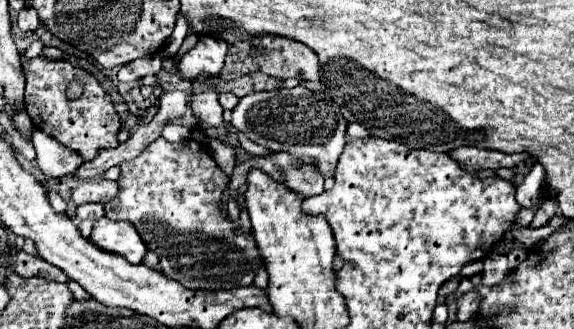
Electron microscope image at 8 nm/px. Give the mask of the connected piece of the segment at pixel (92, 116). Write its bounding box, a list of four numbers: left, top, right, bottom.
[21,55,121,161]

